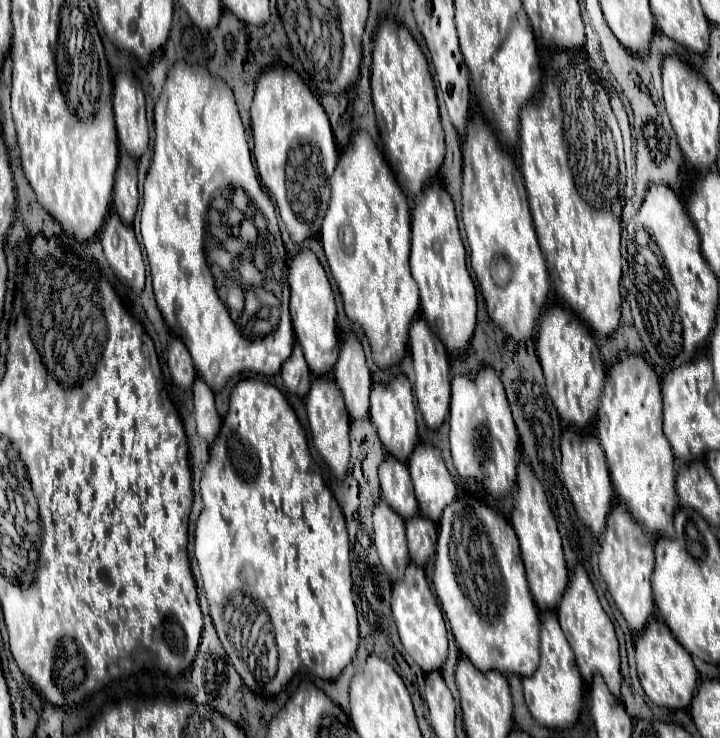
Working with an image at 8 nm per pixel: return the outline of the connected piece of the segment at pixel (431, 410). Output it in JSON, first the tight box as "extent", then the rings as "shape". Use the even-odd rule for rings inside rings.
{"extent":[409,319,451,429],"shape":[[[415,319],[409,331],[409,347],[415,365],[415,397],[423,421],[429,429],[439,429],[449,413],[449,399],[451,399],[451,377],[449,377],[449,357],[447,349],[441,345],[441,339],[435,337],[425,323],[425,319]]]}

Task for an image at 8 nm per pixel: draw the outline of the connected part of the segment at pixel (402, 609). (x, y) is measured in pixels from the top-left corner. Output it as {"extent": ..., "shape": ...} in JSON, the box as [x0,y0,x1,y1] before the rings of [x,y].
{"extent":[391,565,447,671],"shape":[[[409,565],[405,577],[393,585],[391,597],[391,611],[393,619],[401,637],[405,651],[413,657],[413,661],[425,671],[439,671],[447,661],[447,625],[445,617],[427,585],[425,571],[419,565]]]}

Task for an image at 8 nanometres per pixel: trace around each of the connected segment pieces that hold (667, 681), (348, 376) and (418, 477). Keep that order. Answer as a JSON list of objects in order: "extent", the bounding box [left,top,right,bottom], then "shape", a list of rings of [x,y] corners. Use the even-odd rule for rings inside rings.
[{"extent":[635,619,697,709],"shape":[[[659,619],[649,621],[643,633],[635,639],[635,659],[637,659],[637,675],[641,687],[655,705],[667,709],[689,707],[697,685],[697,671],[691,661],[691,655],[677,643],[677,639],[669,633],[663,621]]]},{"extent":[333,335,371,421],"shape":[[[347,335],[341,345],[339,359],[333,369],[333,377],[345,397],[345,407],[349,409],[349,419],[359,421],[369,413],[369,393],[371,393],[371,373],[365,363],[365,353],[355,335]]]},{"extent":[407,443,457,521],"shape":[[[419,443],[407,461],[413,489],[419,503],[419,513],[431,521],[439,521],[443,509],[457,497],[457,487],[441,459],[441,453],[425,443]]]}]

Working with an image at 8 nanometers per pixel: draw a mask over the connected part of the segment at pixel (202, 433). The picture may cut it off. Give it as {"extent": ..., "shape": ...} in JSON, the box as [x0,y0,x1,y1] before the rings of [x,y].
{"extent":[193,377,221,445],"shape":[[[199,377],[193,385],[193,415],[195,415],[199,437],[203,437],[211,445],[221,429],[221,419],[215,411],[213,391]]]}

